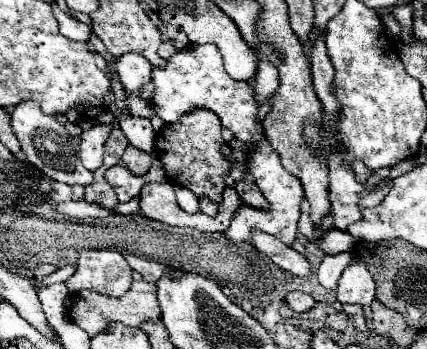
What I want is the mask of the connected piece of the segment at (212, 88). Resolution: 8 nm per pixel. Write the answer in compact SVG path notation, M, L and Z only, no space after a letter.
M192 44L190 48L184 48L182 52L174 54L168 60L166 68L154 68L152 80L156 84L154 96L152 96L152 108L166 124L176 122L188 110L210 108L222 120L222 126L232 130L233 136L248 147L250 160L246 168L256 180L256 186L260 188L264 198L268 200L268 208L266 210L255 209L242 202L228 230L224 230L224 236L232 242L252 244L252 230L259 229L266 234L280 238L284 244L292 246L298 234L296 224L300 218L300 202L304 198L302 182L294 174L284 170L284 166L280 164L278 152L270 146L268 138L264 136L262 120L257 119L258 102L256 102L256 92L252 84L230 78L222 66L222 56L218 48L212 44L204 44L204 46Z

